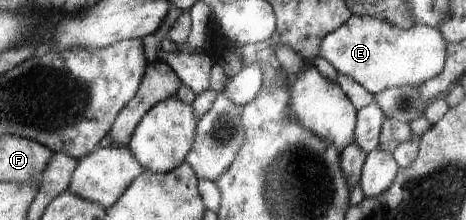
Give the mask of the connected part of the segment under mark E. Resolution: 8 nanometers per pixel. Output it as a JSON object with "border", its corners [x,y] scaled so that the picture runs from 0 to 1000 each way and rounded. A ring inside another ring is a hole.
{"border":[[[755,73],[742,109],[691,191],[682,255],[697,264],[725,341],[753,345],[803,436],[830,400],[903,400],[953,318],[961,195],[940,132],[891,114],[865,136],[790,73]]]}

